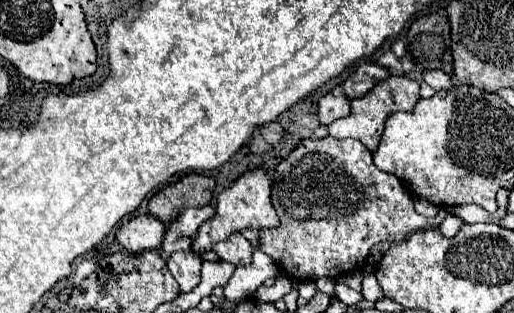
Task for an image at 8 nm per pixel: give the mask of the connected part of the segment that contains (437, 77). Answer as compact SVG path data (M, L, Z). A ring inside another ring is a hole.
M425 71L423 75L423 81L427 85L431 85L435 91L441 91L441 89L451 89L453 83L451 83L451 77L443 71Z

